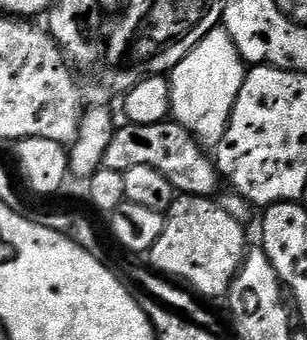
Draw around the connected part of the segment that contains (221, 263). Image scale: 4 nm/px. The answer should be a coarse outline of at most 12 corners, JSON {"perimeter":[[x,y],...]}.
{"perimeter":[[175,196],[149,264],[225,298],[247,226],[210,197]]}

